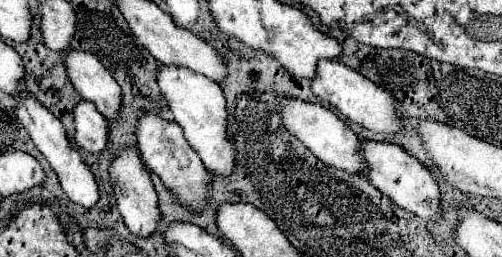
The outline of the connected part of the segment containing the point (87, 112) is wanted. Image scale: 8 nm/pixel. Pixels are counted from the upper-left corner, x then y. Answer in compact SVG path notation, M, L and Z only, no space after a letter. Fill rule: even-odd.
M78 102L74 108L74 120L76 120L76 144L98 156L108 146L108 122L106 118L96 110L92 102Z

